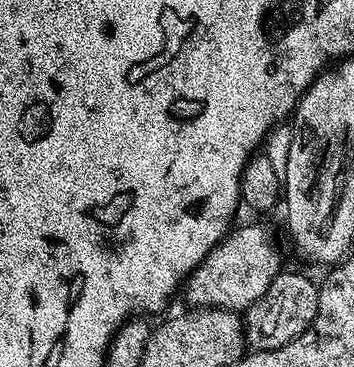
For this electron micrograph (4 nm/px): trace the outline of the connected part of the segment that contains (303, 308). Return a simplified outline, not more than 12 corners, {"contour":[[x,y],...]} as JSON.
{"contour":[[281,272],[243,311],[253,351],[282,348],[314,324],[319,285]]}

